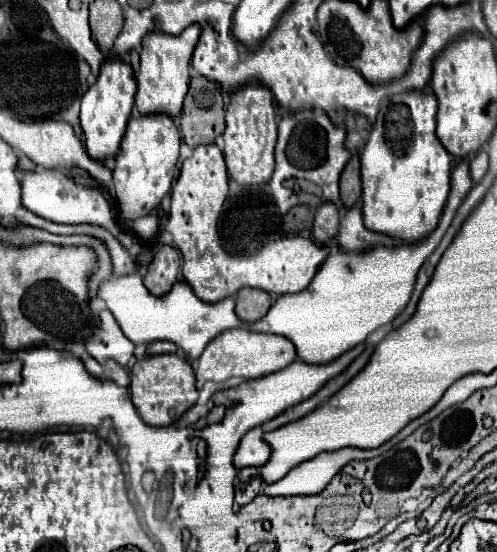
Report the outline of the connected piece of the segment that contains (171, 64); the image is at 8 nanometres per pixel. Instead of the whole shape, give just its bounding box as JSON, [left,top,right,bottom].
[135,23,201,117]

